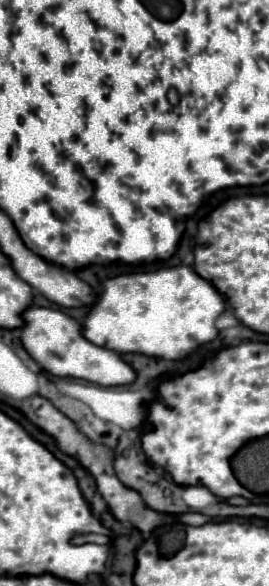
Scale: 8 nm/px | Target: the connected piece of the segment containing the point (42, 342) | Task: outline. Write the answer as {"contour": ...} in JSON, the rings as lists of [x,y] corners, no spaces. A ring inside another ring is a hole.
{"contour":[[[29,307],[23,313],[23,319],[25,319],[25,327],[21,329],[23,331],[21,343],[27,349],[27,353],[51,375],[85,379],[89,383],[97,383],[103,387],[129,385],[135,381],[137,377],[135,369],[127,365],[121,359],[121,355],[117,355],[115,351],[89,343],[81,331],[81,325],[69,315],[45,307]]]}

